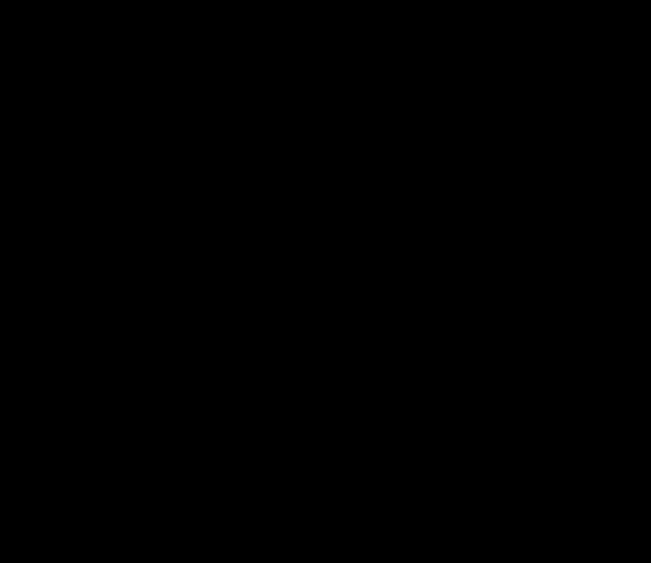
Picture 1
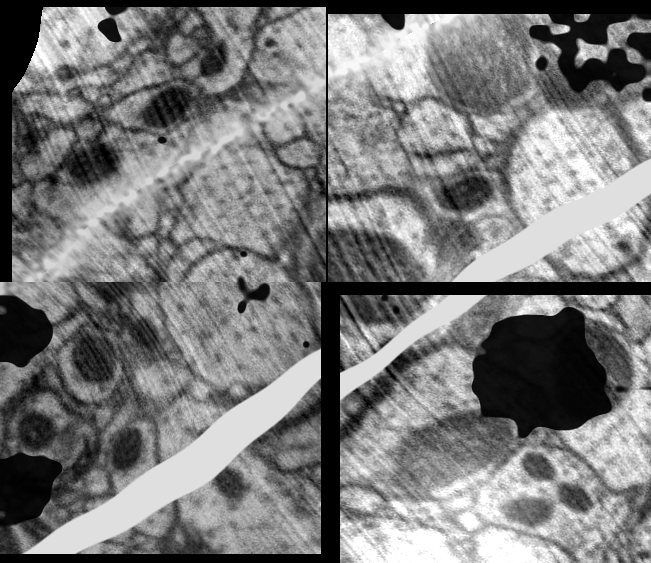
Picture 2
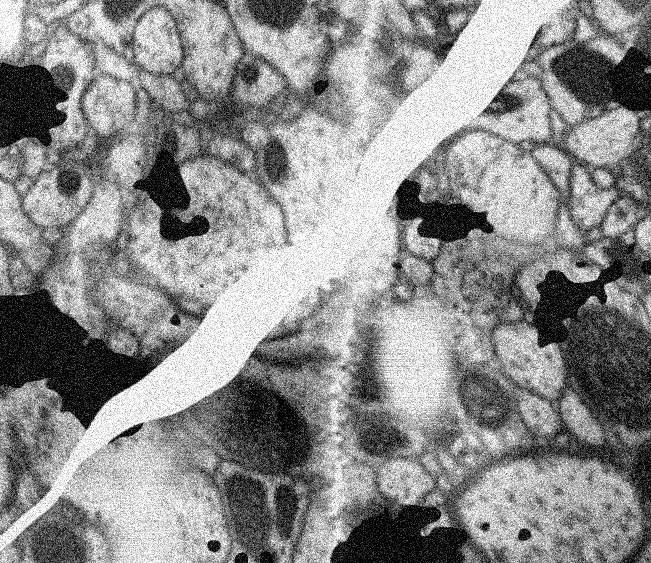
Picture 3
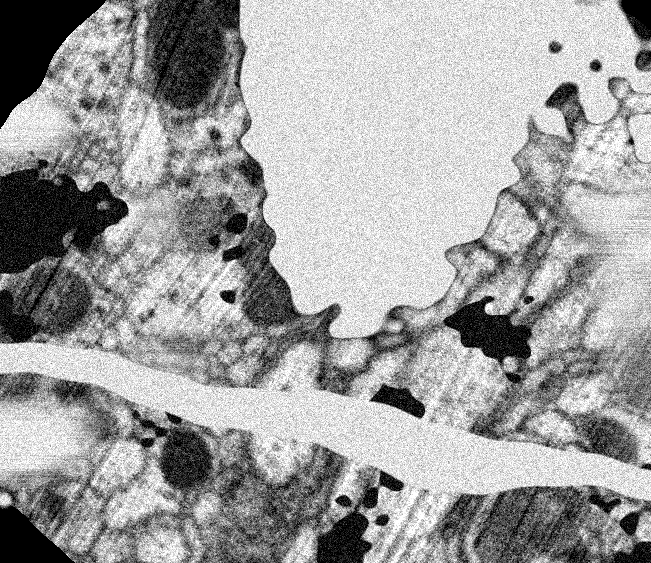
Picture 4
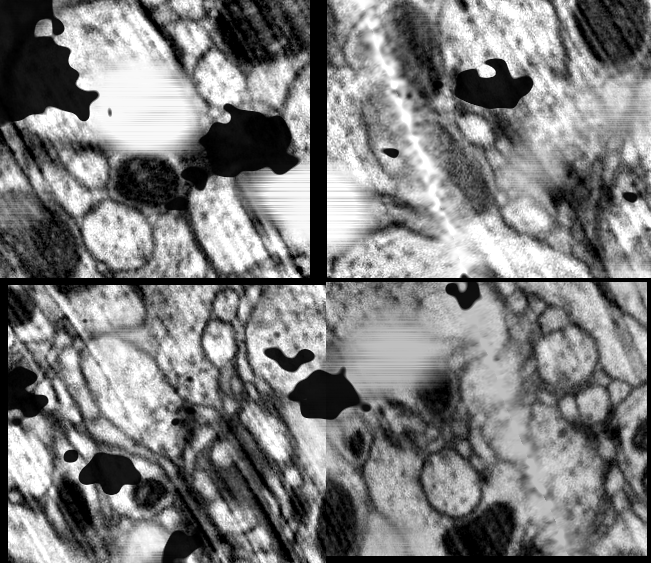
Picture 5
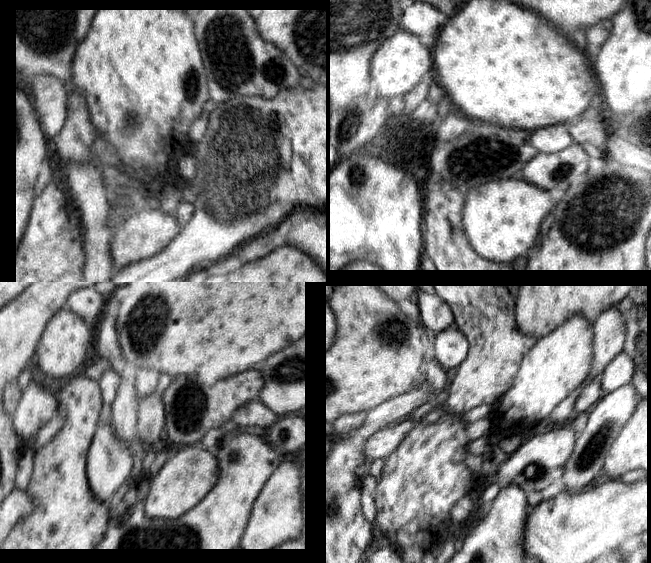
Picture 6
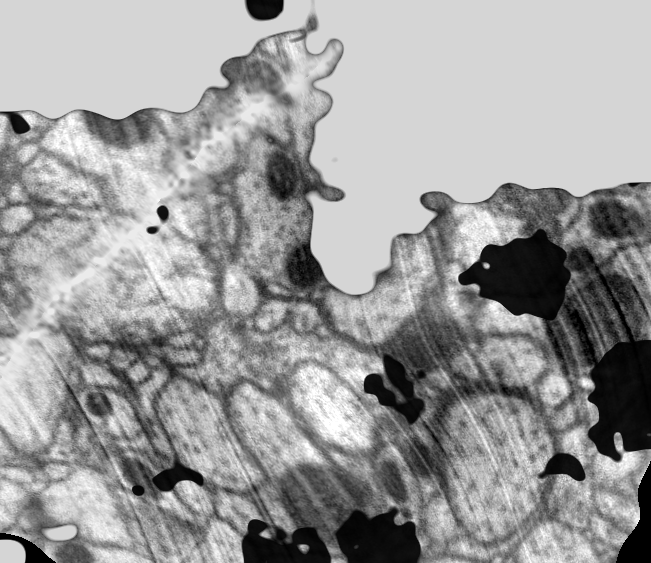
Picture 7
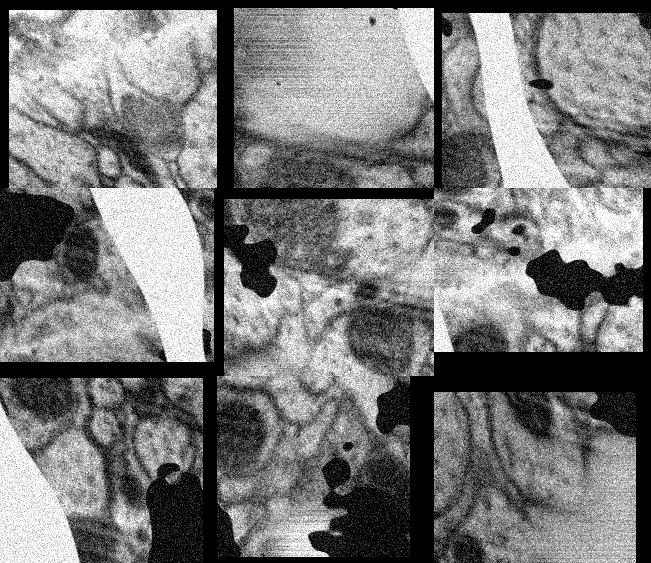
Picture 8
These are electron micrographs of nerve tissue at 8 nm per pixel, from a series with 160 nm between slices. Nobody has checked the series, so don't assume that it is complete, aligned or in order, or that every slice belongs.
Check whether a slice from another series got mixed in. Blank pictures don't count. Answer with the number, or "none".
4

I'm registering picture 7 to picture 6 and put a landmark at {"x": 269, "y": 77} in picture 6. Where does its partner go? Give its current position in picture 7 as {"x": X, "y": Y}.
{"x": 584, "y": 245}

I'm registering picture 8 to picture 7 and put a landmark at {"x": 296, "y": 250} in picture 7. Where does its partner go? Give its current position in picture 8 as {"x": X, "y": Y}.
{"x": 474, "y": 336}

